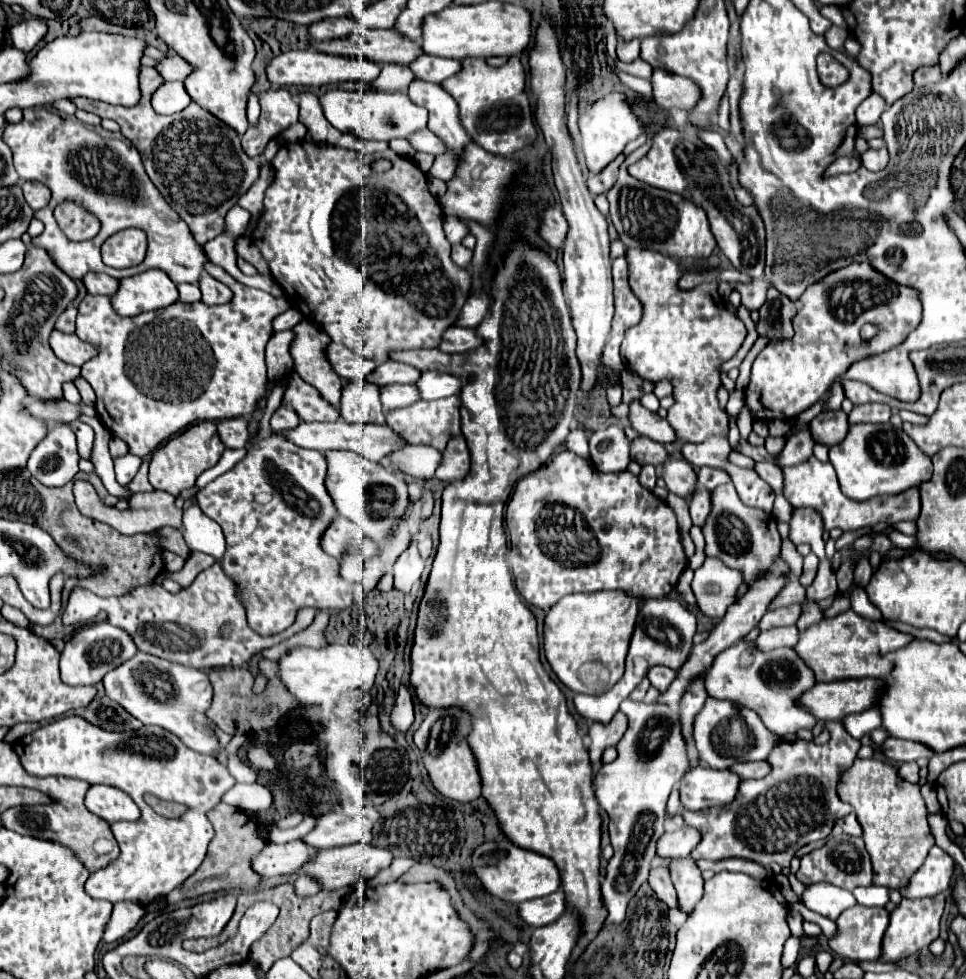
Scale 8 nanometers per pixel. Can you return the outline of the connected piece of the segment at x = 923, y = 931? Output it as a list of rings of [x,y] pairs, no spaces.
[[[944,894],[932,896],[932,898],[920,898],[920,900],[908,900],[904,898],[896,910],[890,912],[890,924],[884,932],[884,942],[882,942],[882,958],[888,962],[906,958],[916,954],[920,948],[928,946],[934,938],[938,938],[938,922],[944,910]]]

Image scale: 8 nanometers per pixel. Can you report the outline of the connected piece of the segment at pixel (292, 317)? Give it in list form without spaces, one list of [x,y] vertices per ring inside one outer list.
[[[289,309],[274,318],[274,322],[272,322],[272,324],[274,324],[274,332],[290,330],[298,320],[302,320],[302,314],[296,309]]]

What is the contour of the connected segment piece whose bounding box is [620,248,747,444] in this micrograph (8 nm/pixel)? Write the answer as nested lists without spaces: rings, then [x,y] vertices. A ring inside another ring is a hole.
[[[628,248],[626,258],[630,262],[630,288],[640,296],[644,316],[638,326],[626,330],[620,346],[624,368],[644,380],[670,380],[674,404],[666,419],[680,440],[700,444],[710,436],[726,436],[730,416],[718,404],[718,388],[722,386],[720,366],[742,346],[747,336],[745,324],[738,315],[732,316],[726,310],[718,294],[718,280],[682,290],[678,280],[684,272],[678,268],[678,260],[644,248]]]

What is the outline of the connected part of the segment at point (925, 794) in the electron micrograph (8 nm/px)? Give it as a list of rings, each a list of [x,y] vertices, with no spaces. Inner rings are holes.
[[[924,784],[924,786],[920,788],[920,792],[922,792],[922,798],[924,798],[928,810],[930,810],[930,812],[940,812],[940,806],[938,806],[938,800],[936,800],[936,790],[934,790],[934,786]]]

